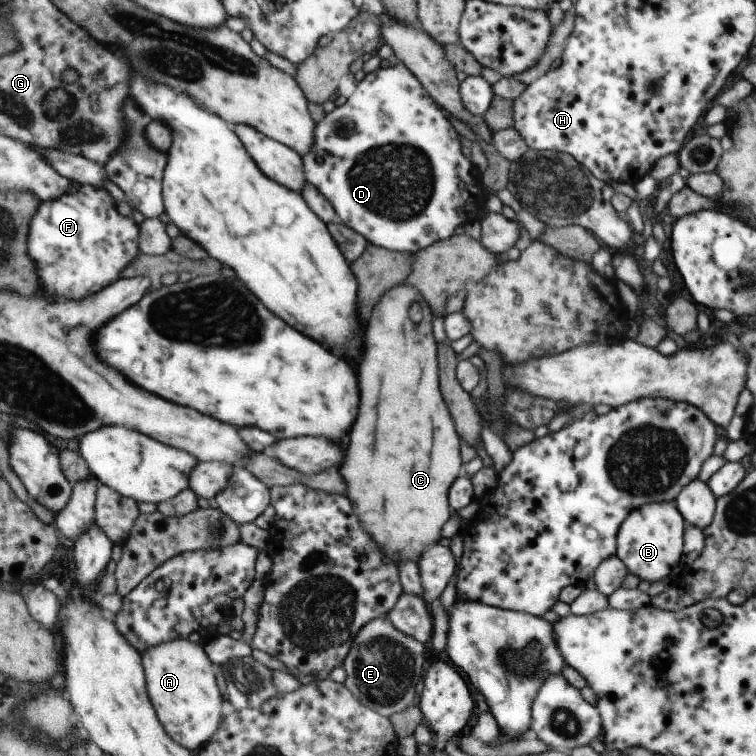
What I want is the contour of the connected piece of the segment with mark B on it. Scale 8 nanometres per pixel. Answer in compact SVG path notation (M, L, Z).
M675 501L653 502L633 509L624 518L616 533L616 557L625 564L627 572L639 580L653 582L669 574L669 570L679 564L681 556L681 536L683 536L683 516L675 506Z

